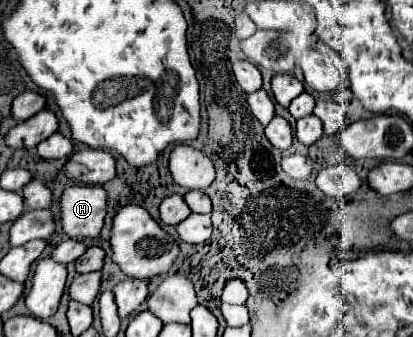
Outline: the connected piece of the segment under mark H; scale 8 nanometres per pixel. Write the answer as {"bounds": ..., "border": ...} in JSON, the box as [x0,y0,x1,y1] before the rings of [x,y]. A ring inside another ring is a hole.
{"bounds":[59,185,107,239],"border":[[[71,185],[59,199],[61,229],[71,239],[97,237],[105,223],[107,193],[103,187]]]}

